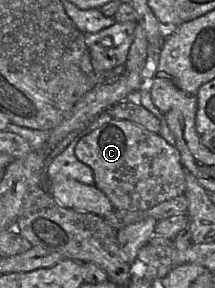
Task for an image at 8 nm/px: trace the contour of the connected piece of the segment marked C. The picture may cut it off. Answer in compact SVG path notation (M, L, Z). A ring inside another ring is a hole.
M112 119L92 131L78 142L75 156L92 169L95 186L107 196L116 210L147 210L185 193L186 170L176 147L158 133L150 132L129 120Z

